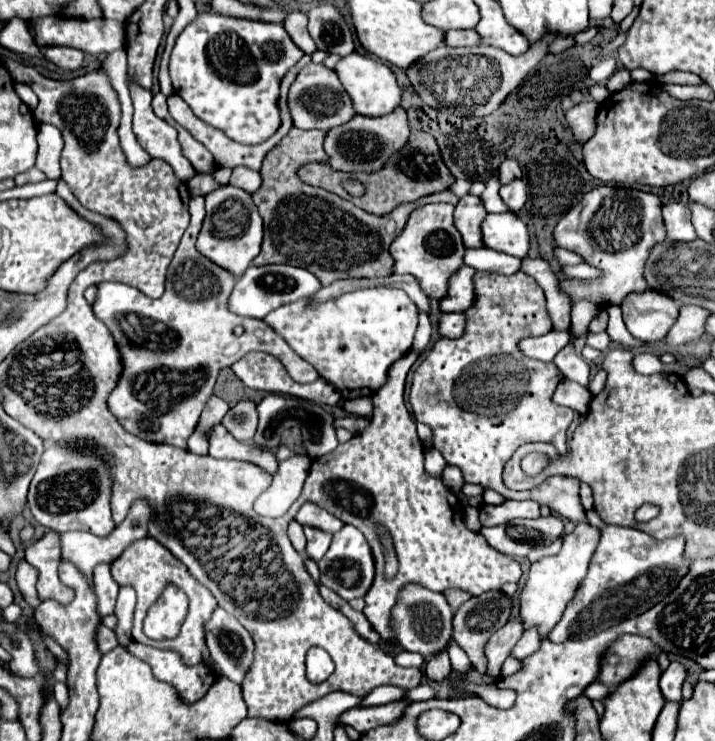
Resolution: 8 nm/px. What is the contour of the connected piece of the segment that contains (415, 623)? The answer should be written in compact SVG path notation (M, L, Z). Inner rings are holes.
M406 585L392 613L394 631L400 639L402 649L420 653L426 661L442 653L446 649L446 643L450 643L452 639L452 609L450 605L446 605L446 597L442 593L434 593L420 585Z

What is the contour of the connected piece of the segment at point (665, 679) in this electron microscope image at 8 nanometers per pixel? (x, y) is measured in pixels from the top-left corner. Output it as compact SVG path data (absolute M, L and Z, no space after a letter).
M672 661L670 667L660 677L660 689L666 701L682 701L682 683L686 681L688 671L682 663Z

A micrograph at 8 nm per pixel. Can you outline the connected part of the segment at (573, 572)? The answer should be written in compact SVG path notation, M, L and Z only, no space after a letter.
M578 523L570 535L564 535L564 545L558 555L544 557L544 559L532 563L530 573L528 573L528 581L520 589L520 613L524 619L524 627L538 625L540 635L548 637L550 629L560 621L564 607L574 597L578 585L586 577L586 569L588 569L588 563L596 551L598 539L600 539L598 527L594 527L590 523Z

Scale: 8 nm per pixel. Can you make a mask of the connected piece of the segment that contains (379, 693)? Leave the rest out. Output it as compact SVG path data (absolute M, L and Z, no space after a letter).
M378 686L375 689L373 689L367 697L362 699L360 705L364 707L370 707L386 704L401 699L405 695L405 693L405 689L396 686Z

